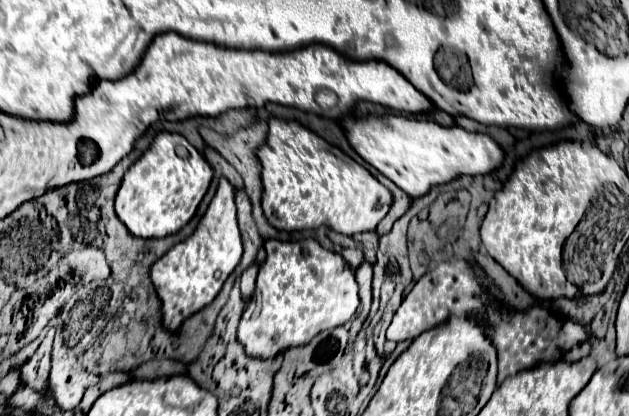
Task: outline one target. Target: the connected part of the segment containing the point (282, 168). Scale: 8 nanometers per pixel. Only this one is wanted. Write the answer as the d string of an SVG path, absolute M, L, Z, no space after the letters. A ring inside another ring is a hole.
M272 117L268 121L270 131L266 143L256 151L256 157L262 165L262 209L268 223L282 231L302 231L316 227L330 227L342 235L356 235L364 231L374 231L376 225L384 219L392 205L390 191L364 167L360 167L354 159L342 153L338 147L326 143L314 131L302 127L296 121L284 121Z

